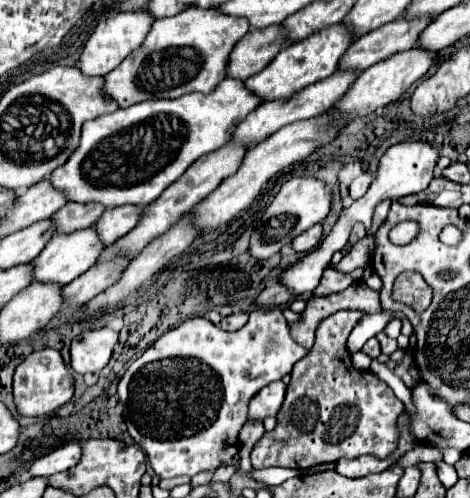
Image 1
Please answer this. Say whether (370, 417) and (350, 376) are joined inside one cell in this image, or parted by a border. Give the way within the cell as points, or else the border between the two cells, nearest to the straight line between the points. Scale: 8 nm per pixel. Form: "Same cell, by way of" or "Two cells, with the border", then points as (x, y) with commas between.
Same cell, by way of (362, 397)

